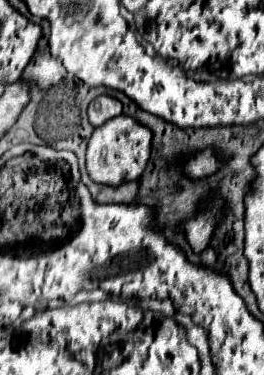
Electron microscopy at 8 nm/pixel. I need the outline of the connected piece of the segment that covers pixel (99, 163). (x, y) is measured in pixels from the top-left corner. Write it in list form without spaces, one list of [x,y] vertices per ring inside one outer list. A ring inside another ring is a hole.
[[[117,116],[97,128],[87,144],[87,174],[93,182],[103,186],[119,186],[123,182],[137,180],[149,160],[151,152],[151,132],[149,128],[143,128],[129,116]]]

